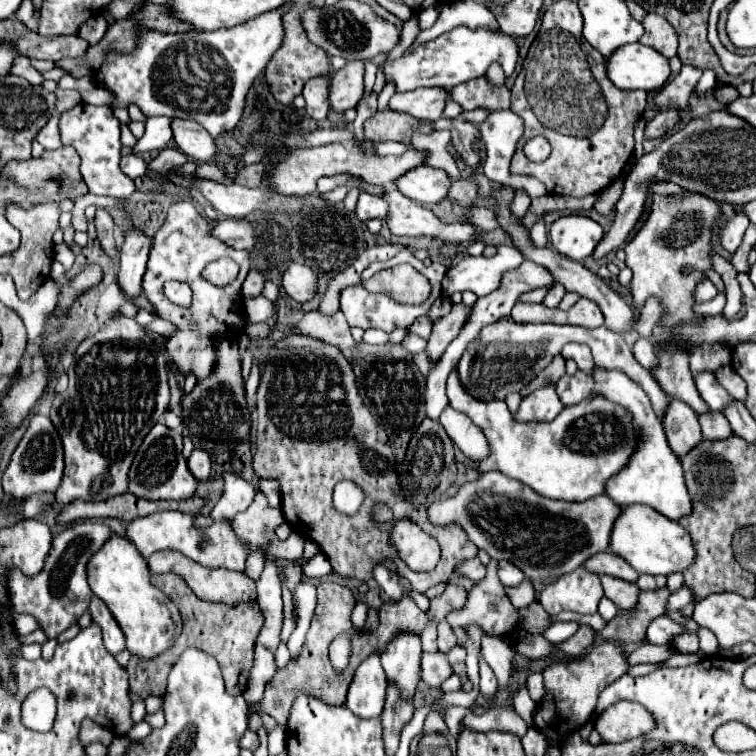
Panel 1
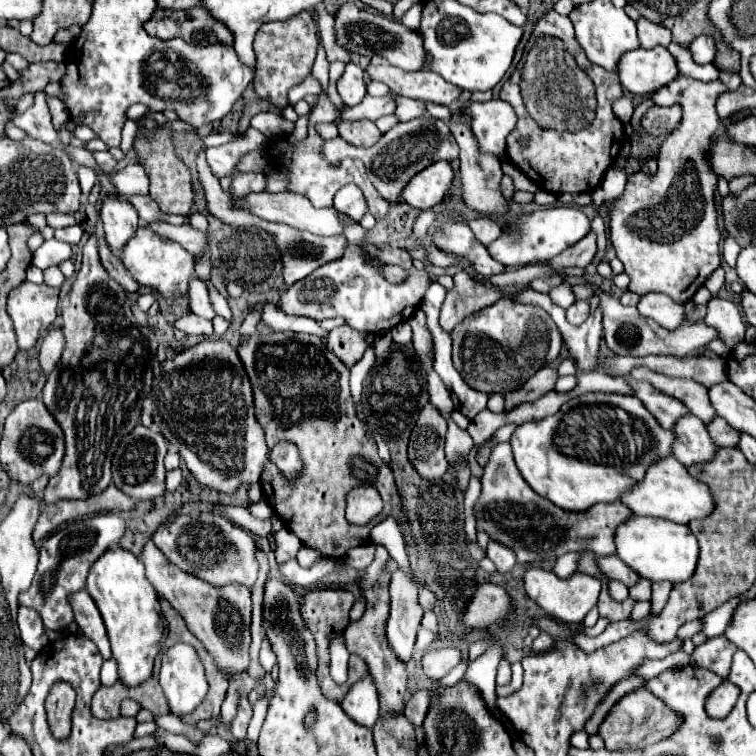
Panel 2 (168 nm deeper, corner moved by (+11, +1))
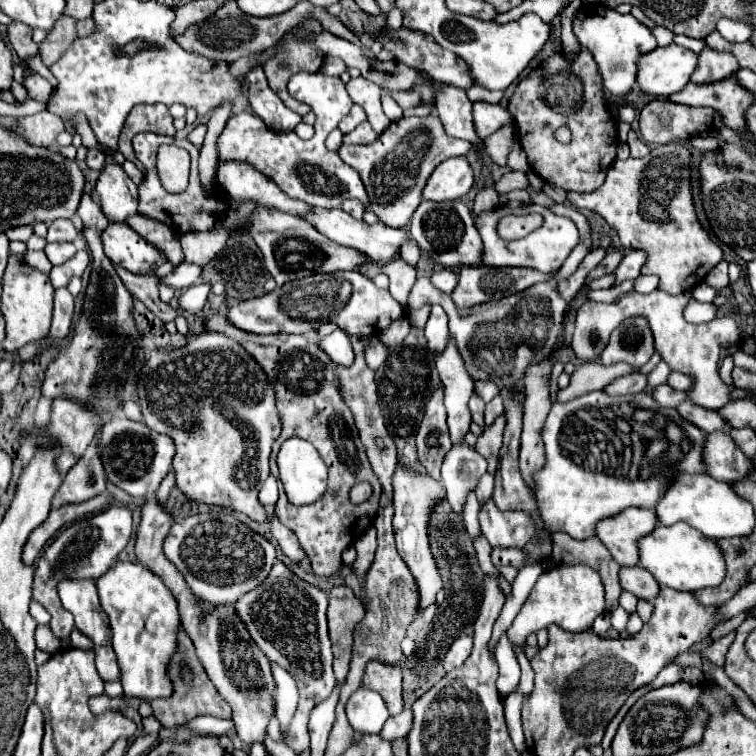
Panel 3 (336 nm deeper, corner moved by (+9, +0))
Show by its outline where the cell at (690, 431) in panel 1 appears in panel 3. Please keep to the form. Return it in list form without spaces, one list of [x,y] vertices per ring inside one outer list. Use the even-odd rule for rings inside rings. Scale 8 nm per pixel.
[[[714,431],[704,435],[702,463],[704,473],[726,483],[742,479],[752,469],[750,459],[742,455],[738,445],[734,445],[734,441],[726,431]]]

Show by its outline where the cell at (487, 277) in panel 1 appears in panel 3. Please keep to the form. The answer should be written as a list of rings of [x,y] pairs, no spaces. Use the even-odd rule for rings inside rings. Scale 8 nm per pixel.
[[[528,205],[528,207],[520,207],[520,209],[496,207],[494,211],[488,211],[488,213],[482,213],[480,217],[476,217],[474,223],[482,235],[482,241],[484,241],[484,265],[496,265],[496,267],[512,265],[512,267],[534,267],[538,271],[552,271],[552,269],[560,269],[562,263],[566,261],[566,257],[578,245],[578,229],[576,229],[574,221],[568,217],[562,217],[562,215],[554,215],[552,211],[548,211],[542,205]],[[506,213],[512,213],[512,215],[540,213],[544,217],[544,225],[520,241],[506,241],[496,231],[498,221]]]

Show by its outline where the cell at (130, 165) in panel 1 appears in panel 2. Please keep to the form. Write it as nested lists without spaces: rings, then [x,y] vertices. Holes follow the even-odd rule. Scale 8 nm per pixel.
[[[94,152],[94,160],[96,160],[96,164],[98,164],[106,174],[116,168],[116,160],[114,160],[108,152]]]

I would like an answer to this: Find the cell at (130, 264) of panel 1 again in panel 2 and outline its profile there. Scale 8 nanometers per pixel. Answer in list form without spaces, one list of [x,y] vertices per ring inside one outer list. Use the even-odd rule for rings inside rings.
[[[106,196],[102,200],[100,218],[104,222],[104,234],[110,250],[118,254],[122,246],[136,234],[138,228],[138,212],[136,208],[120,198],[120,196]]]

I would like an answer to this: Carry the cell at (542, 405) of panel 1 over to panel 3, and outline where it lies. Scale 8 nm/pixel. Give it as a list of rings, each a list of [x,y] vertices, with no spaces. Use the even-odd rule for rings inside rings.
[[[668,383],[654,387],[652,393],[654,393],[652,399],[654,399],[656,403],[660,403],[662,407],[676,407],[680,401],[686,399],[686,395],[684,395],[682,391],[674,391]]]

